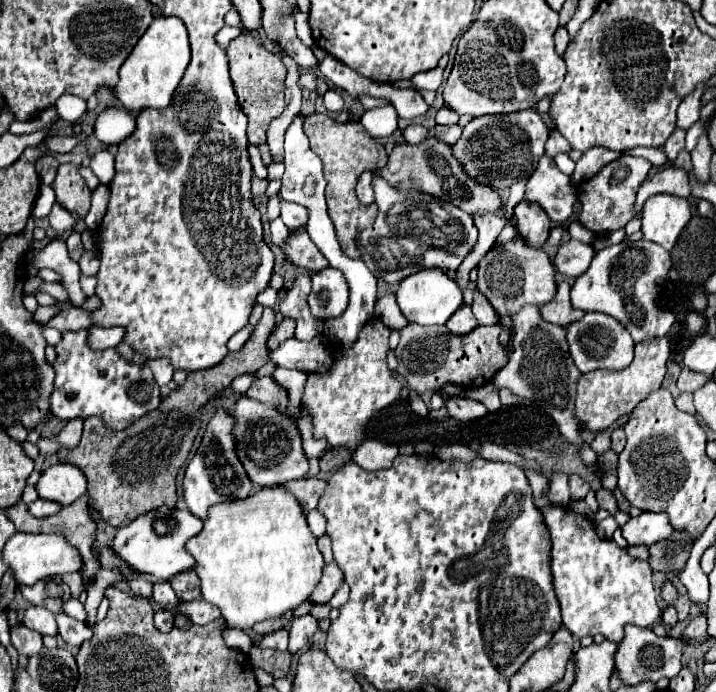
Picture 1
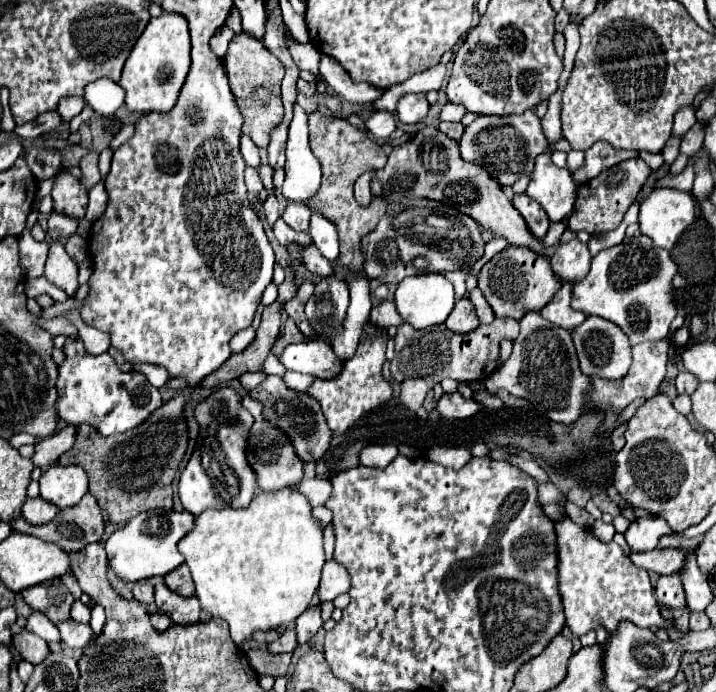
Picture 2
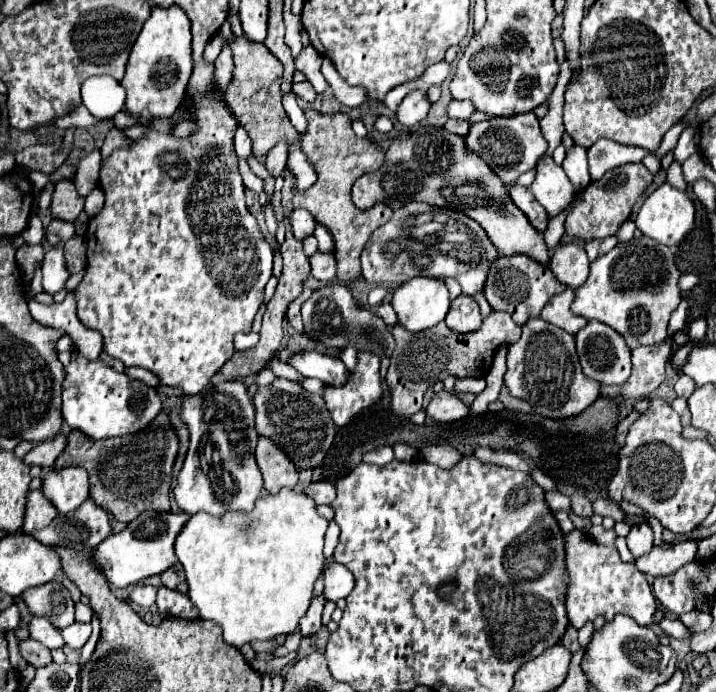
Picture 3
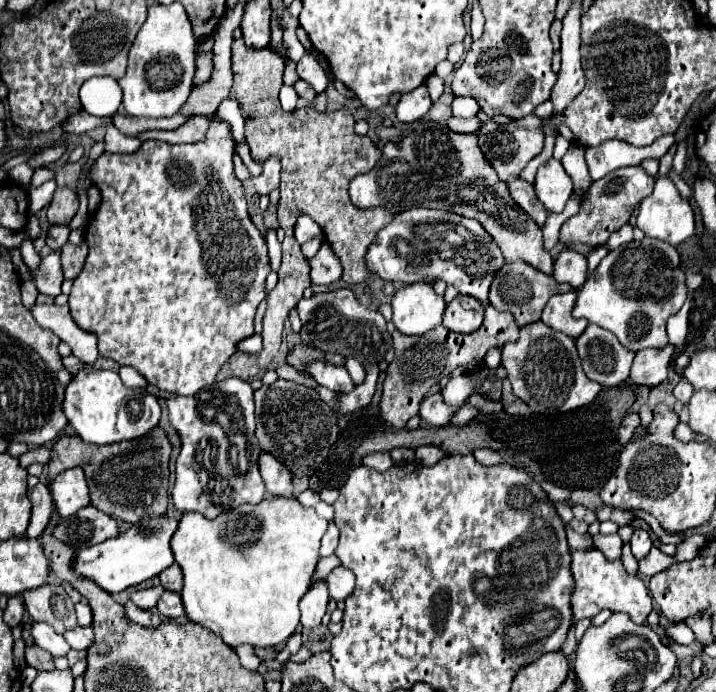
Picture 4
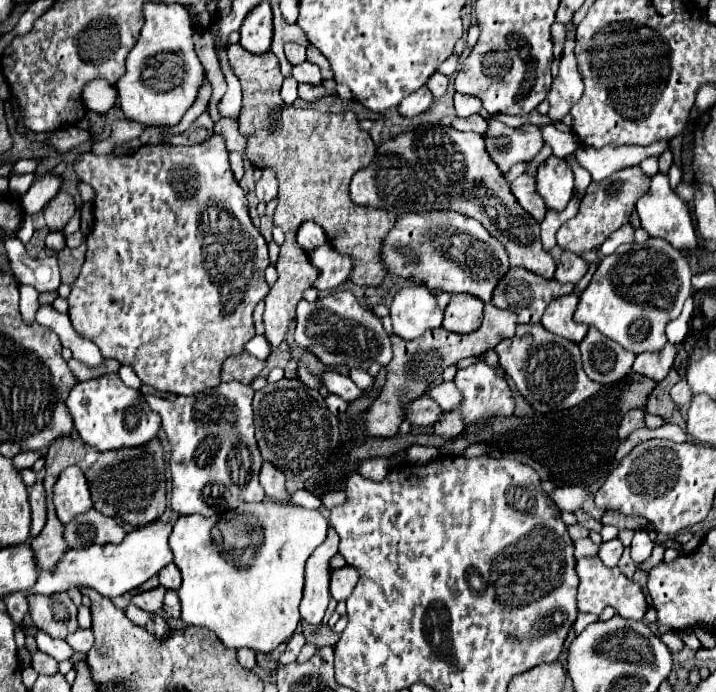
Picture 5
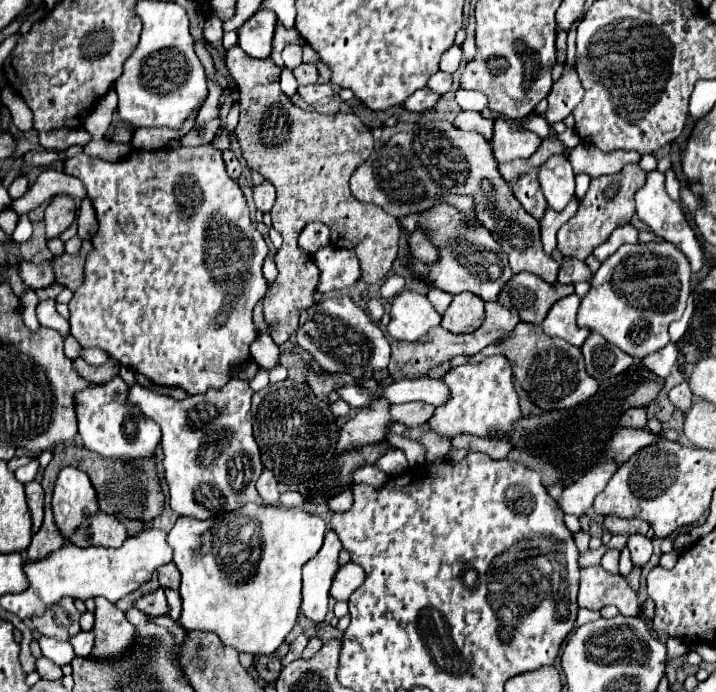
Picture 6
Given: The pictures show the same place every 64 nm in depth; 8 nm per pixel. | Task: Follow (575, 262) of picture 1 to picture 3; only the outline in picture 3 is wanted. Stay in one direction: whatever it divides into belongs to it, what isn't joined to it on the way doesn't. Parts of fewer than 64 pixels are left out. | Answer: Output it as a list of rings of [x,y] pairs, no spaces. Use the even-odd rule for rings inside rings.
[[[570,242],[570,244],[562,244],[554,252],[548,266],[562,284],[566,284],[570,288],[578,288],[588,278],[590,262],[588,262],[586,250],[574,242]]]

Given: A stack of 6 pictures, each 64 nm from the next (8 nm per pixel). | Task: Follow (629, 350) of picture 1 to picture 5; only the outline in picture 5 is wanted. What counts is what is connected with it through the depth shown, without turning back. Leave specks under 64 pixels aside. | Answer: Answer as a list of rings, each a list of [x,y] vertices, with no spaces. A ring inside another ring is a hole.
[[[590,328],[578,346],[588,378],[598,384],[622,380],[630,372],[636,358],[636,354],[620,348],[620,344],[616,344],[612,338],[600,334],[598,328]]]

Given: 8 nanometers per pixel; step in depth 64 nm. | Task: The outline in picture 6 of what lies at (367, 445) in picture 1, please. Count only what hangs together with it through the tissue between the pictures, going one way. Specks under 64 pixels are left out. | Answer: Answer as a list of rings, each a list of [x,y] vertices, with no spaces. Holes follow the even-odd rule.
[[[364,466],[354,472],[354,480],[370,486],[384,486],[388,476],[384,476],[384,472],[380,472],[376,466]]]

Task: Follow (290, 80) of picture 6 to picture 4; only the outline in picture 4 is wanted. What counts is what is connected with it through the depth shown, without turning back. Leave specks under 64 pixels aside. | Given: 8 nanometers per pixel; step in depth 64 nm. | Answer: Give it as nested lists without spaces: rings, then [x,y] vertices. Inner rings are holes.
[[[282,86],[282,90],[280,90],[280,104],[282,104],[282,108],[286,110],[286,112],[294,112],[296,110],[296,100],[298,100],[298,96],[296,96],[296,90],[292,88],[292,86]]]

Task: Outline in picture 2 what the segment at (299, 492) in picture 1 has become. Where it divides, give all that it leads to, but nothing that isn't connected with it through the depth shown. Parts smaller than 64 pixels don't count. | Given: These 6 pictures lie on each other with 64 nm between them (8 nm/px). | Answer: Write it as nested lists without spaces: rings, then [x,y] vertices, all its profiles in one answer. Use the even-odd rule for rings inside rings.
[[[324,478],[302,480],[296,488],[298,488],[298,492],[302,492],[308,498],[308,502],[312,504],[312,508],[322,506],[328,500],[330,492],[332,492],[332,484],[328,480],[324,480]]]

